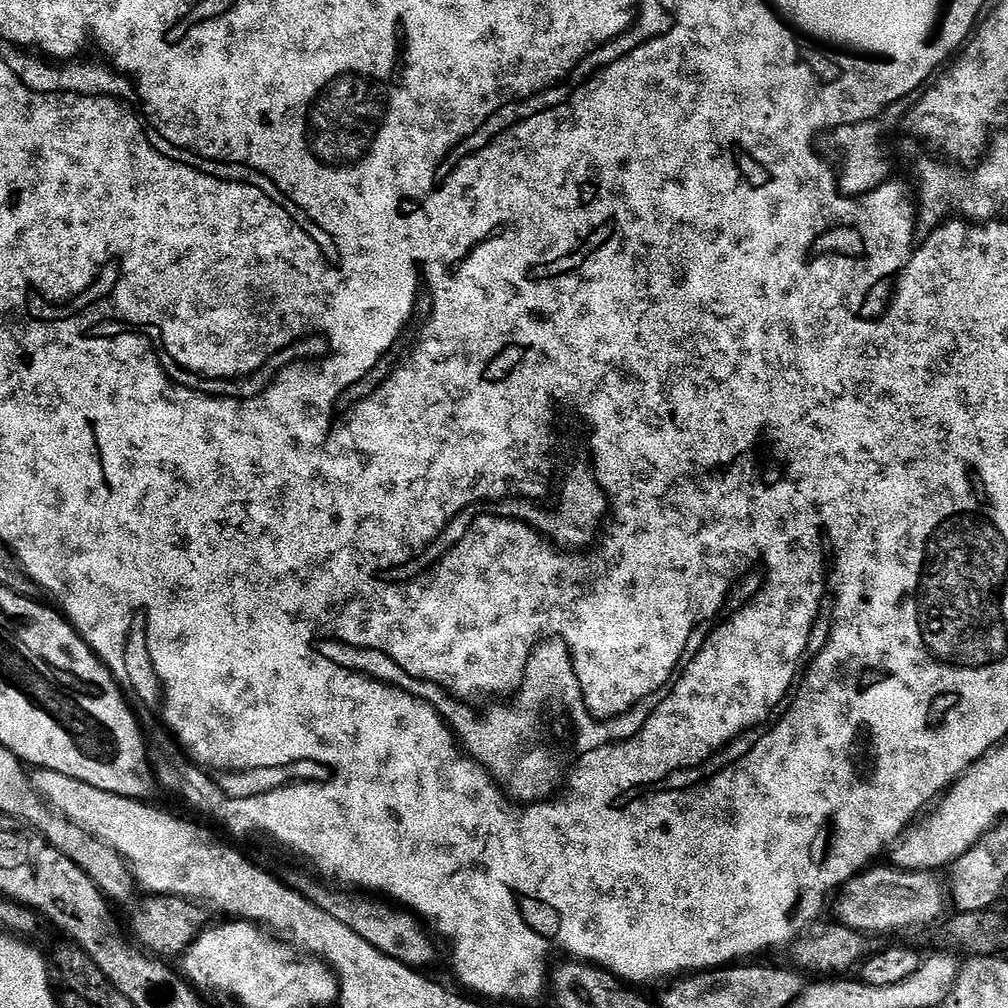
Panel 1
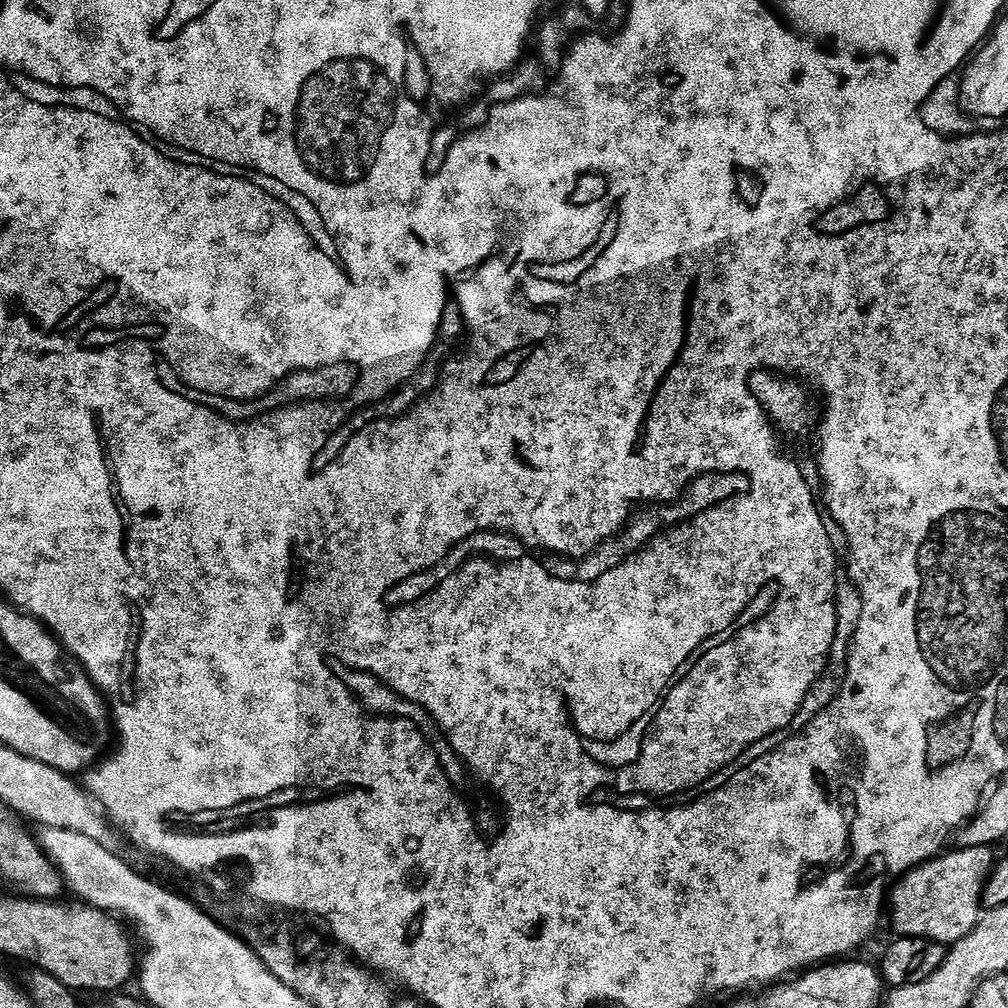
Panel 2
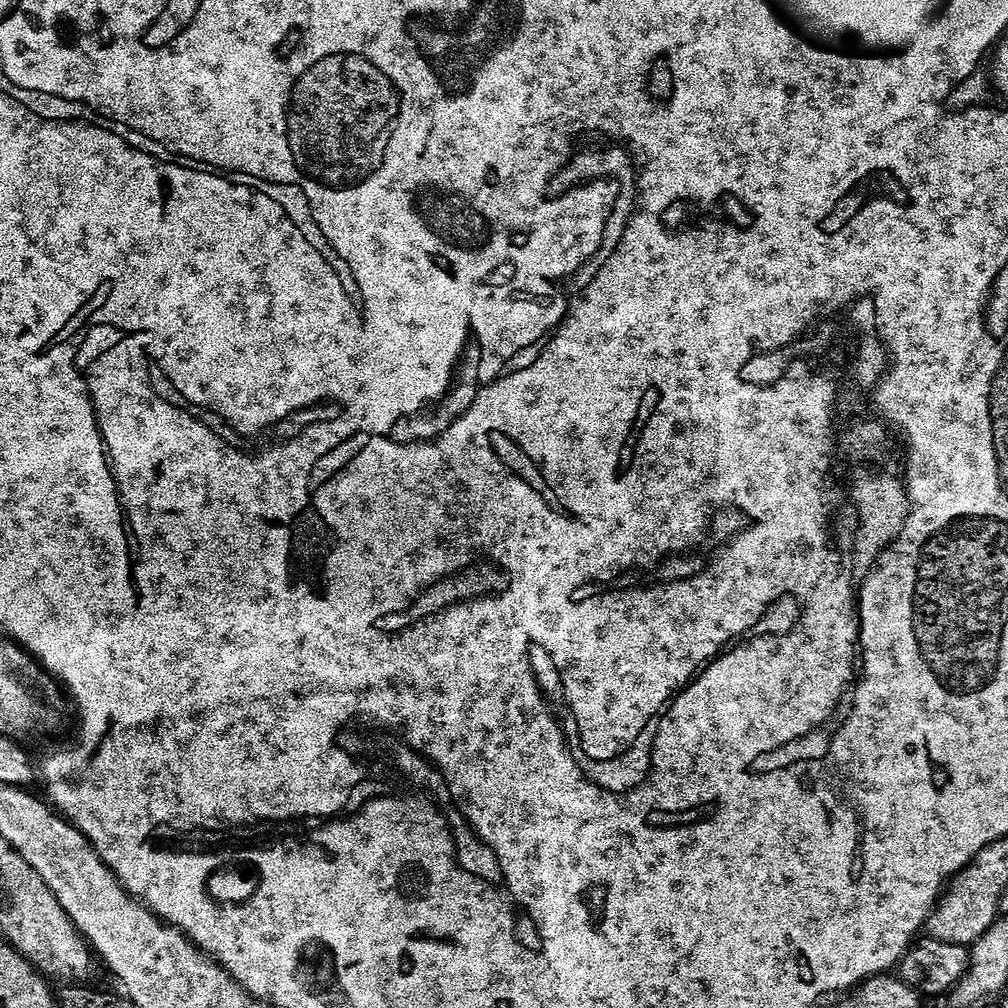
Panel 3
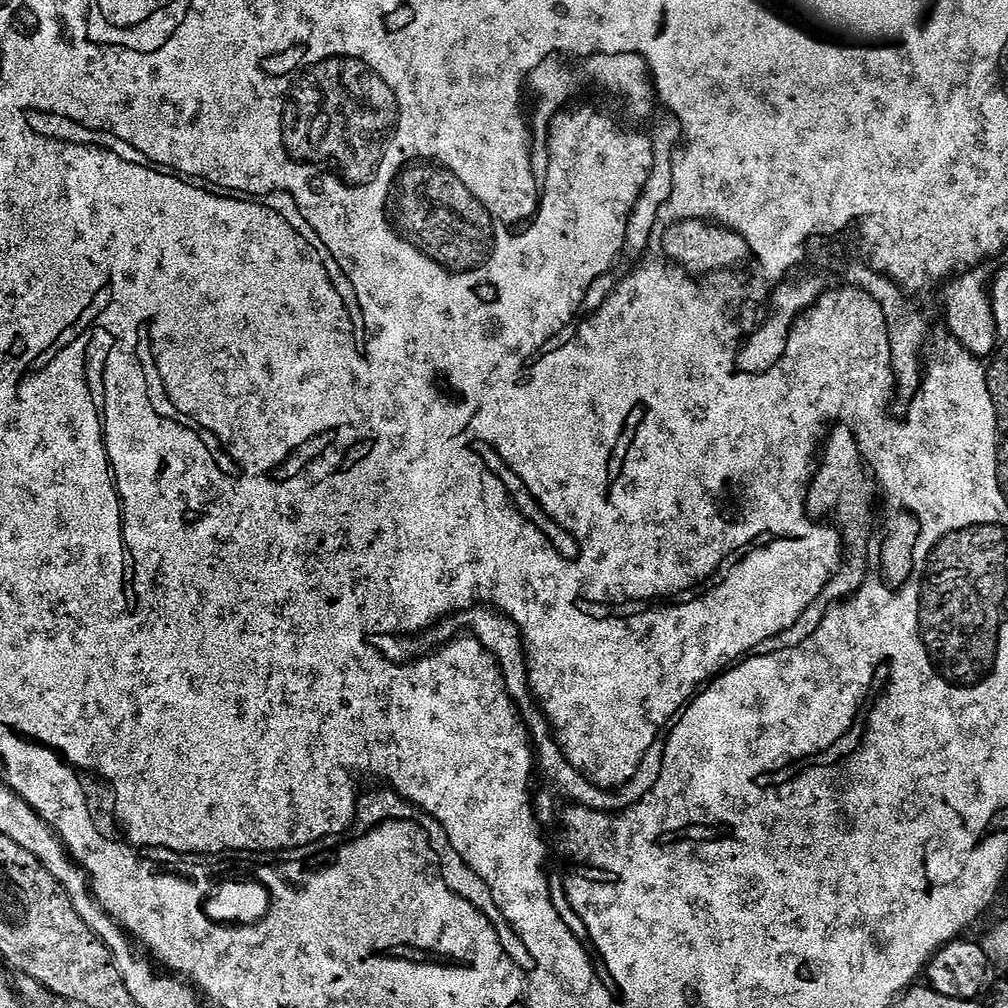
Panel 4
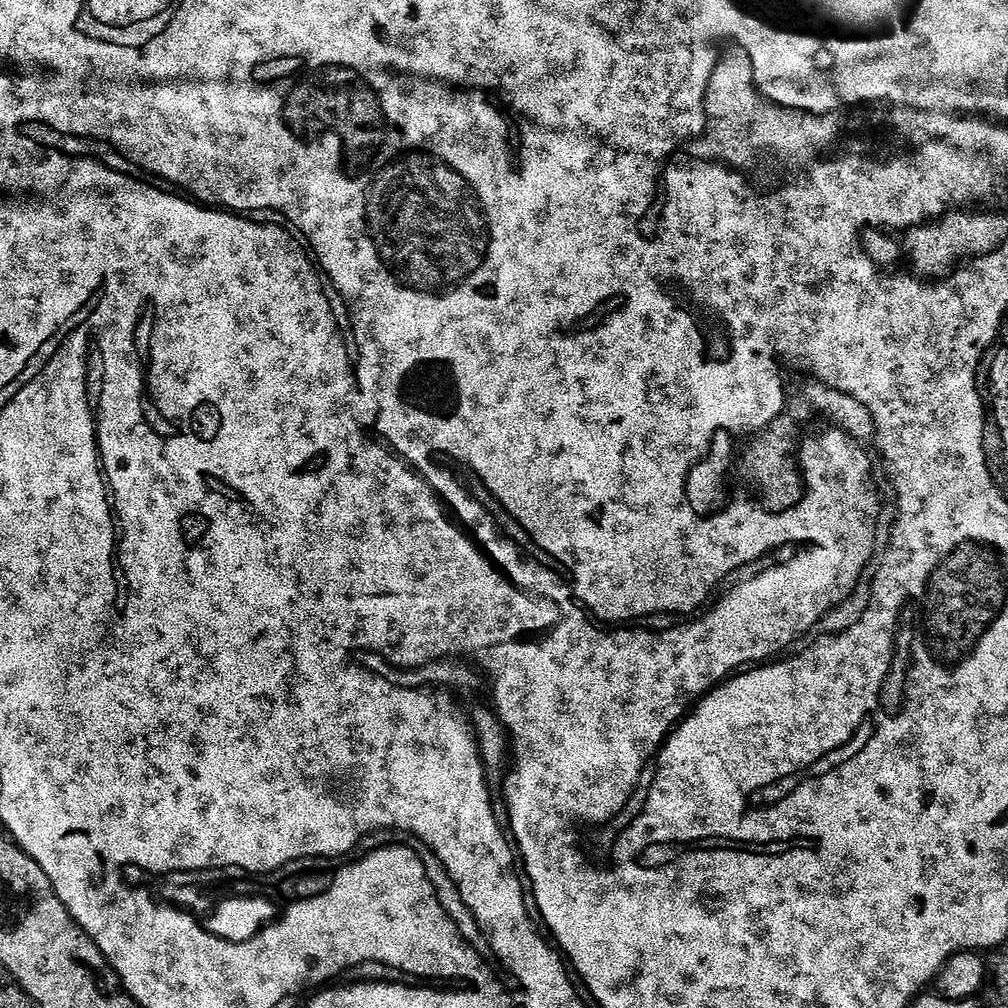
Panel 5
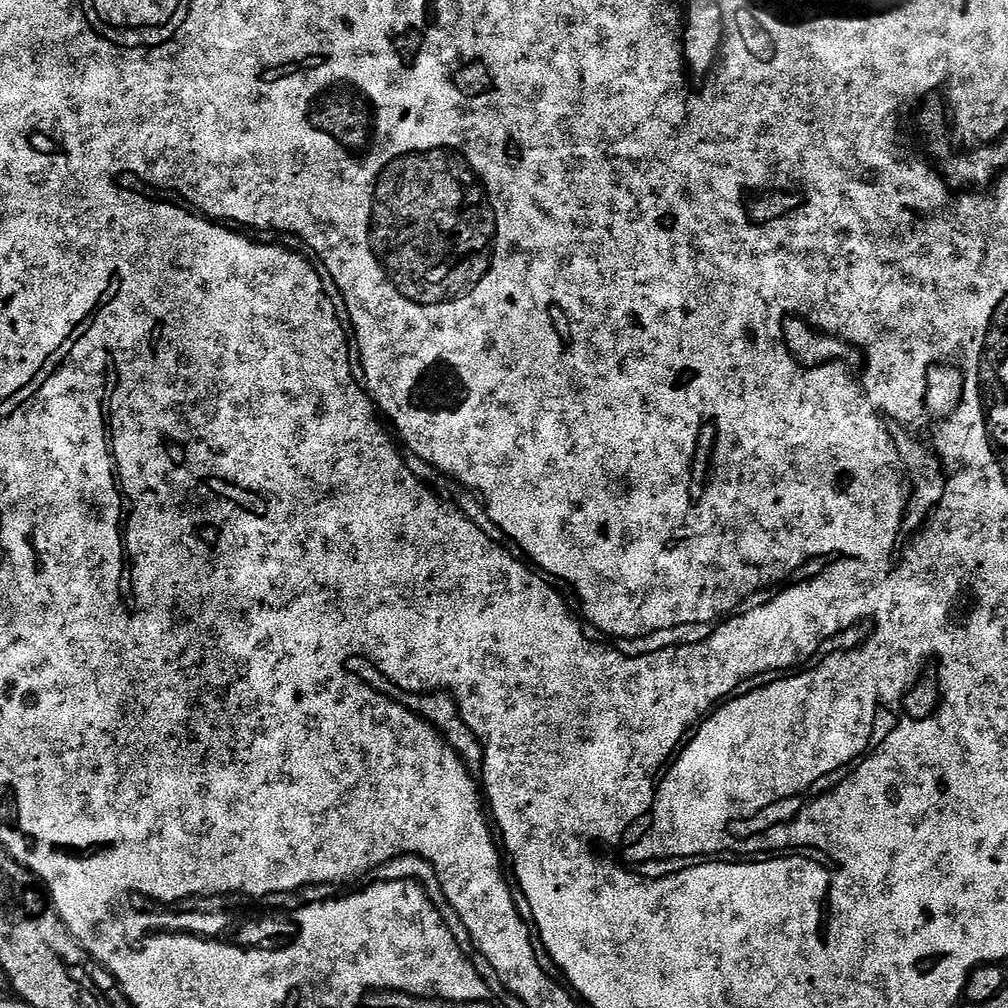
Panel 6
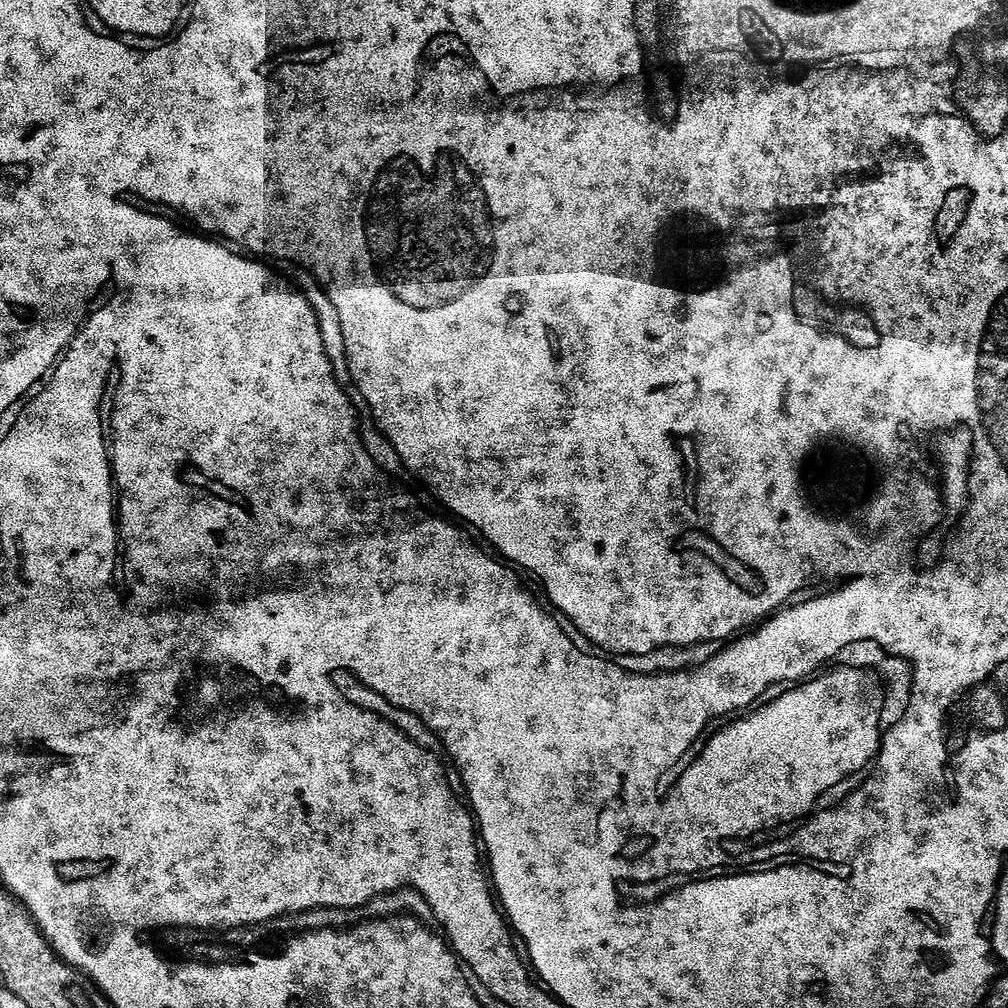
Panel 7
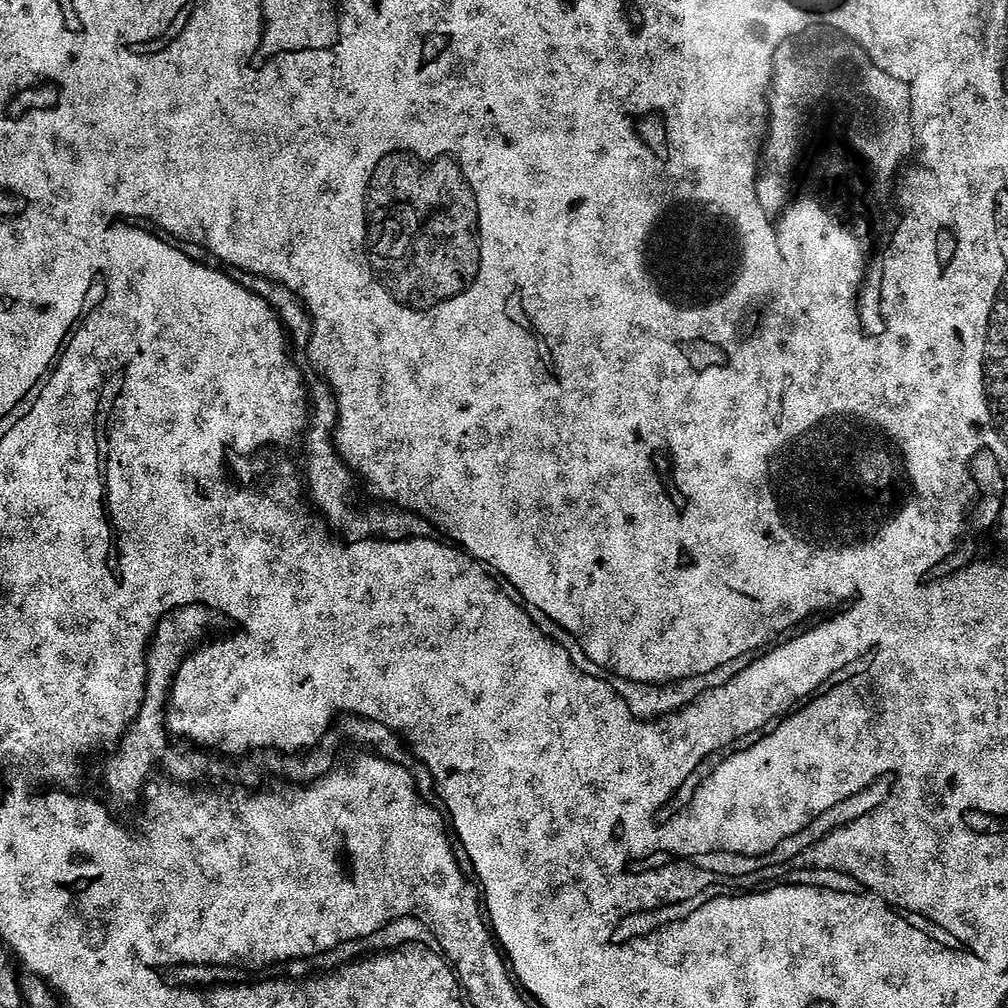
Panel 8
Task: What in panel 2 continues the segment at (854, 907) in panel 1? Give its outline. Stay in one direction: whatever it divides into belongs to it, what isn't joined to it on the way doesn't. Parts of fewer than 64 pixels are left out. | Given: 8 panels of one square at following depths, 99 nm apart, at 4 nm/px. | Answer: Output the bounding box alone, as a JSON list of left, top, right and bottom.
[890,846,998,946]

